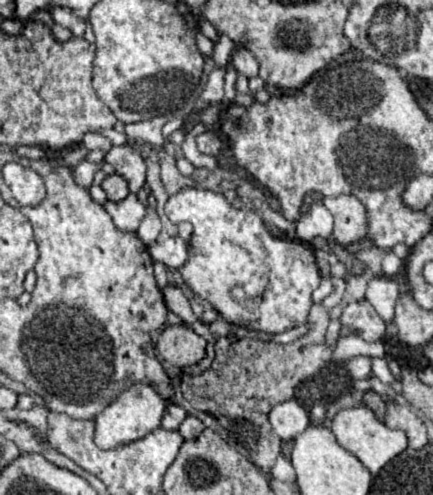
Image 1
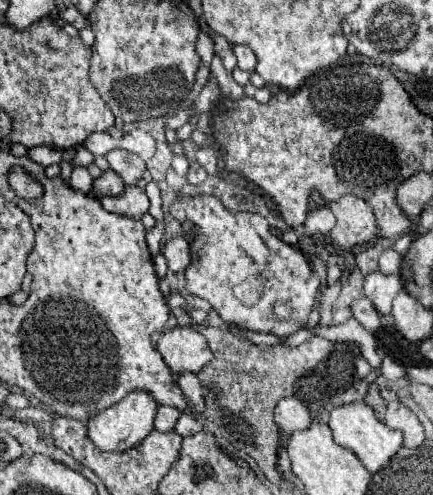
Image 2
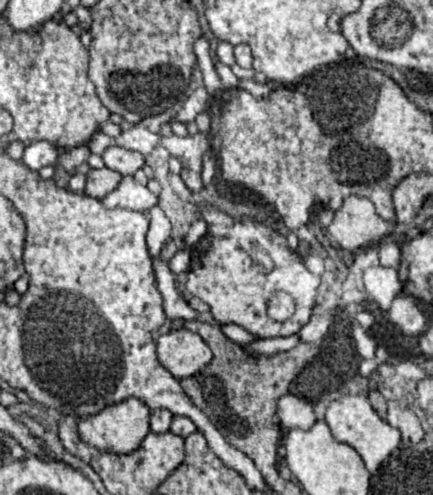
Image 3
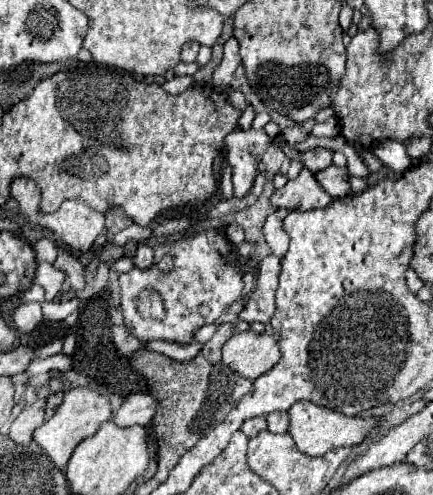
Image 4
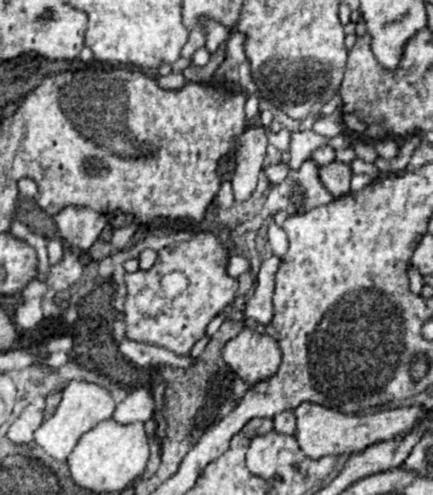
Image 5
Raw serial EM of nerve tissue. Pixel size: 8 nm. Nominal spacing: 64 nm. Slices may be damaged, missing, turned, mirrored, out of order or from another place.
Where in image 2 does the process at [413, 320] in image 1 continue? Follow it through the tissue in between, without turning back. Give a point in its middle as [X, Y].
[416, 324]

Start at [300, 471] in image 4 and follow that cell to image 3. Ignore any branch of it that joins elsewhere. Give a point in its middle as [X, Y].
[133, 477]

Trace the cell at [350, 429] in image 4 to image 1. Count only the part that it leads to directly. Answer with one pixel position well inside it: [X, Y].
[130, 418]

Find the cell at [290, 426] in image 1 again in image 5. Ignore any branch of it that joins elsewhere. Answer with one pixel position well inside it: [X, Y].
[138, 407]

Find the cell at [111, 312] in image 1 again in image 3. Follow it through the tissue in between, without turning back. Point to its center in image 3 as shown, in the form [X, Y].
[81, 339]

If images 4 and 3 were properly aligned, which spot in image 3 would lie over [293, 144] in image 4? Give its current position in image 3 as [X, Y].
[139, 144]

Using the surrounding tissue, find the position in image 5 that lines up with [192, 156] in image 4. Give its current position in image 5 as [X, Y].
[192, 156]

